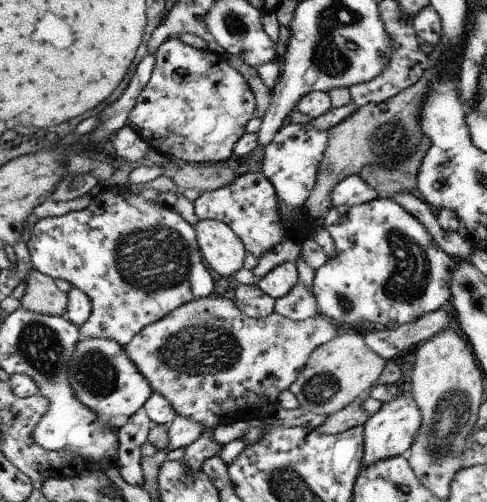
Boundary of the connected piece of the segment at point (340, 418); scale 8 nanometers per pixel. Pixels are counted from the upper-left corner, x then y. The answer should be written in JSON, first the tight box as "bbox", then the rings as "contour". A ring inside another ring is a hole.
{"bbox":[315,393,369,435],"contour":[[[366,393],[353,400],[346,408],[332,413],[324,421],[322,426],[315,429],[320,434],[335,435],[351,428],[362,425],[369,419],[369,414],[363,409],[363,402],[368,398],[369,394]]]}

